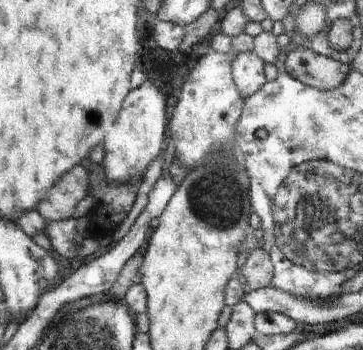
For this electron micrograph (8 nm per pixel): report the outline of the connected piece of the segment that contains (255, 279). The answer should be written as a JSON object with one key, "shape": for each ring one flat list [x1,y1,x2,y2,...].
{"shape":[[253,249,242,259,241,273,252,290,265,289,272,281,271,259,263,249]]}

